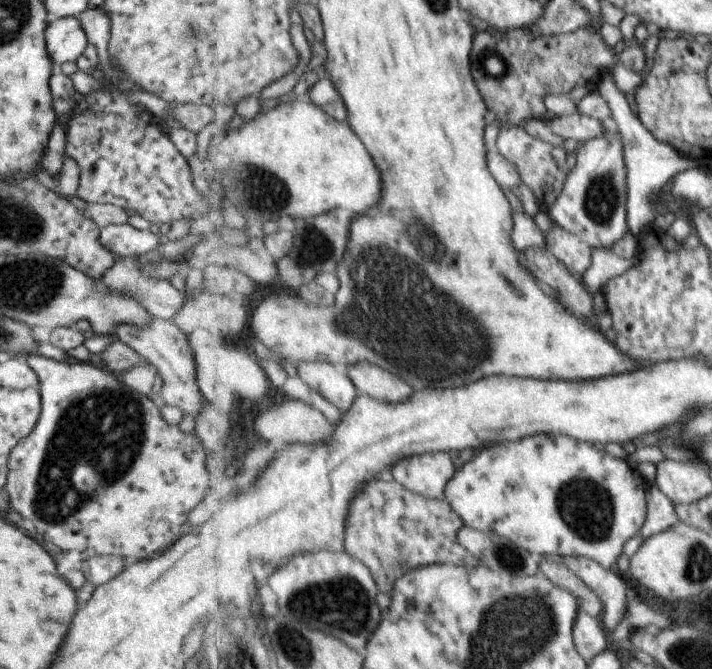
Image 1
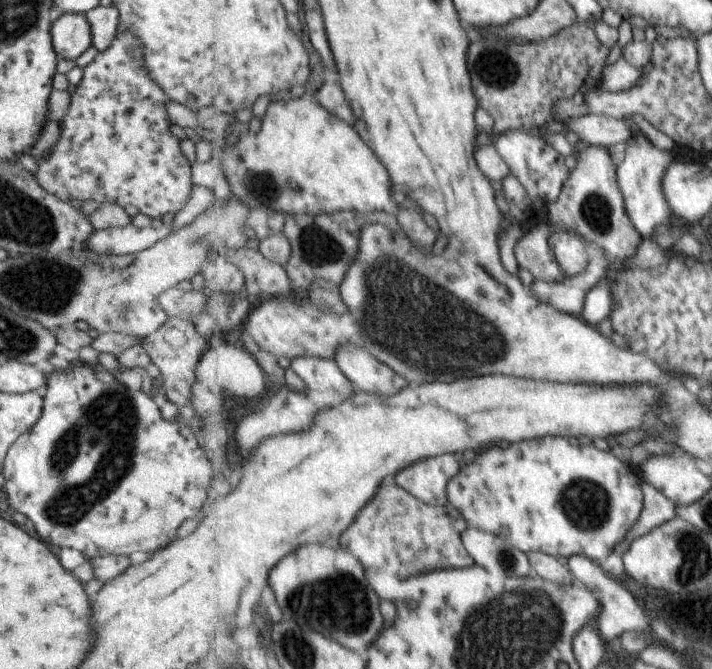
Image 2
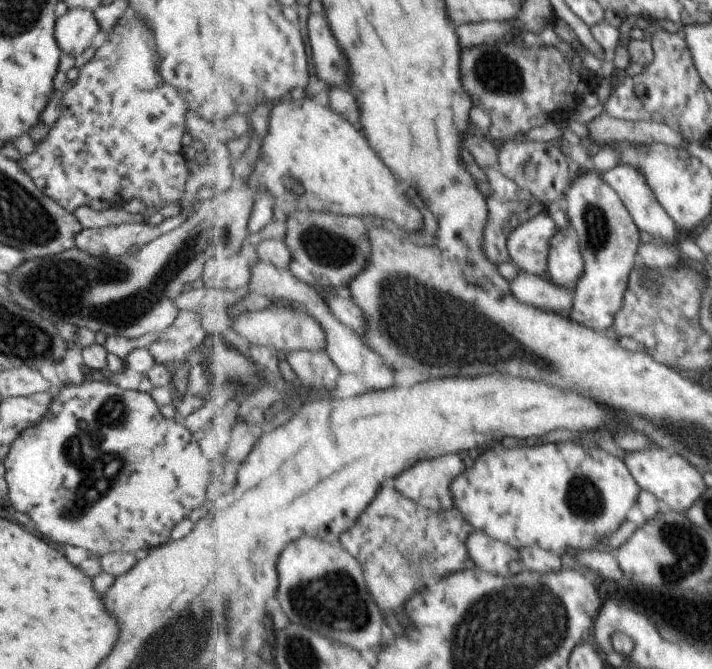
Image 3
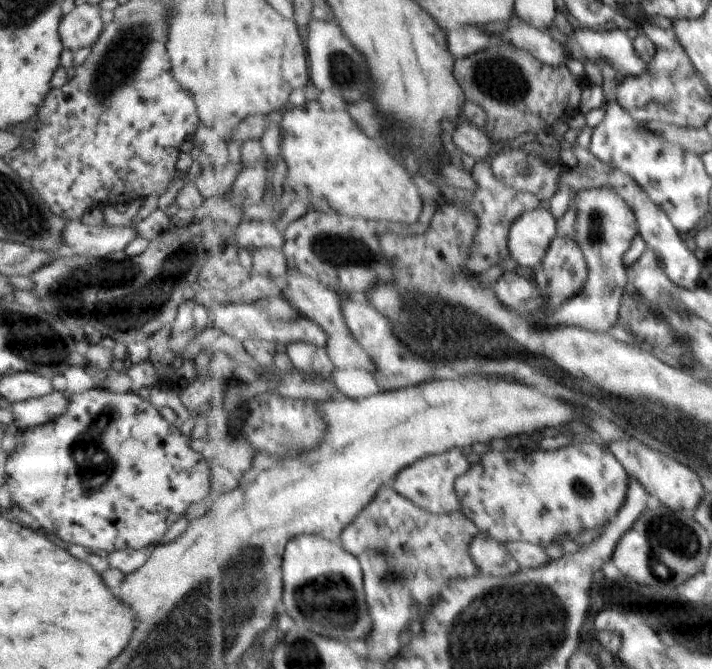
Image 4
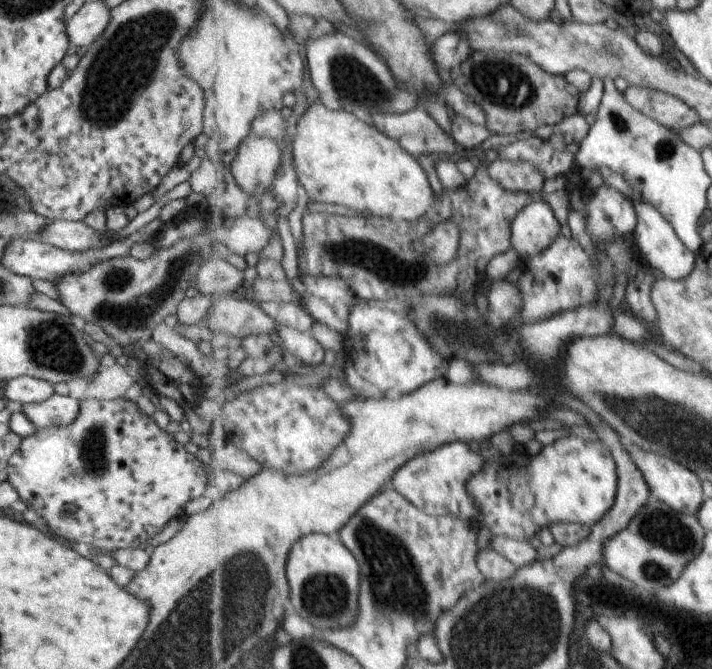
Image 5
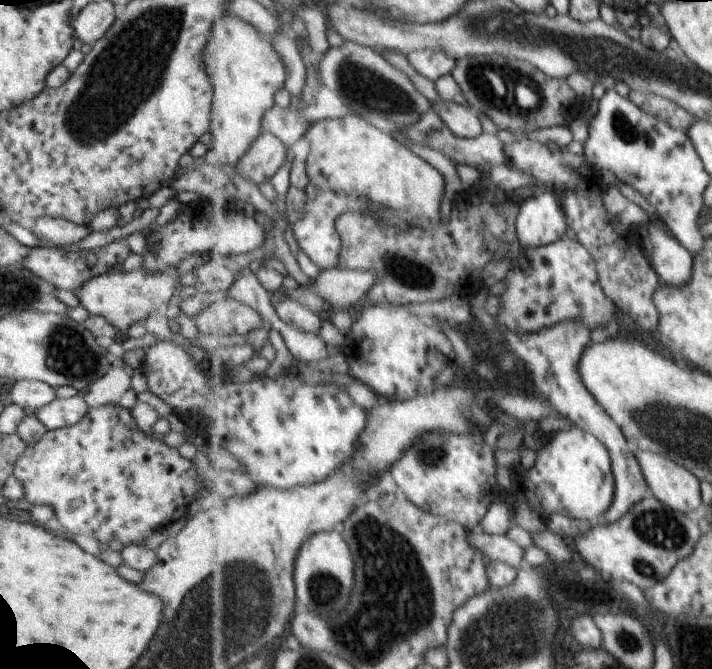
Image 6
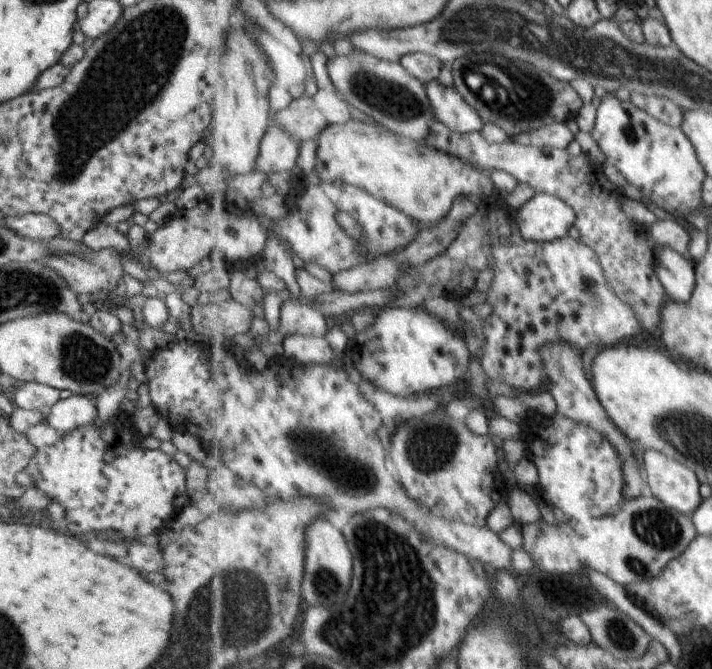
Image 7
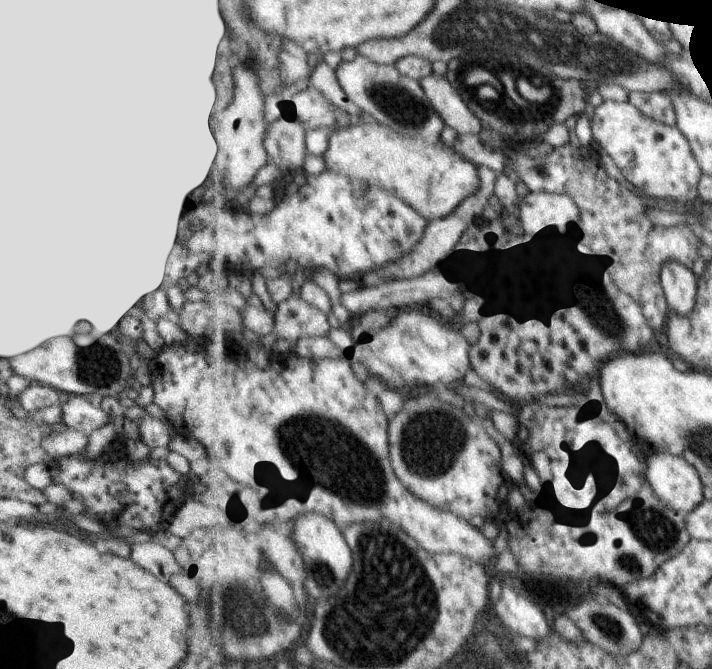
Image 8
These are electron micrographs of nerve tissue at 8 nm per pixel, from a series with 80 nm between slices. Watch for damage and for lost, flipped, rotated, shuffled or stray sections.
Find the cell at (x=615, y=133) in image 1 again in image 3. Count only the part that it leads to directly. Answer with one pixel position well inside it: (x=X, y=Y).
(x=610, y=237)

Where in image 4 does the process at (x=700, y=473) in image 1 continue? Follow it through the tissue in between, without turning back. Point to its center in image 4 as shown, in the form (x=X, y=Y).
(x=675, y=485)

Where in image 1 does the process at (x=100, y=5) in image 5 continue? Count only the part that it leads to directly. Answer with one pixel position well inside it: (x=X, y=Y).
(x=65, y=40)

